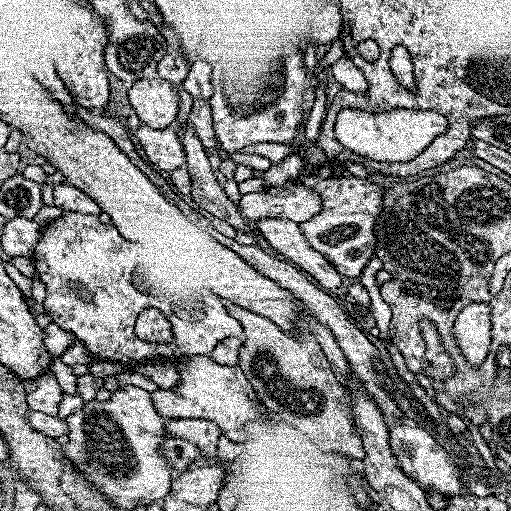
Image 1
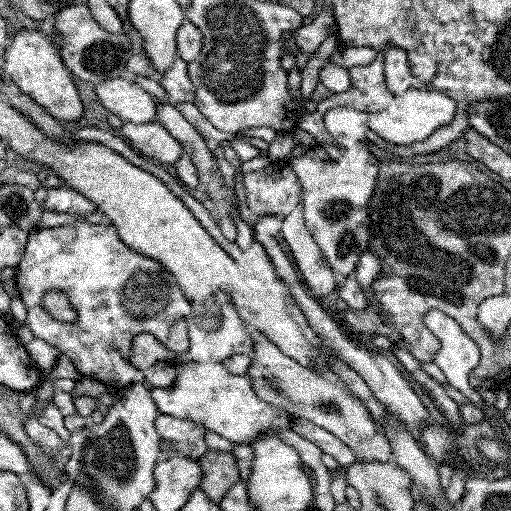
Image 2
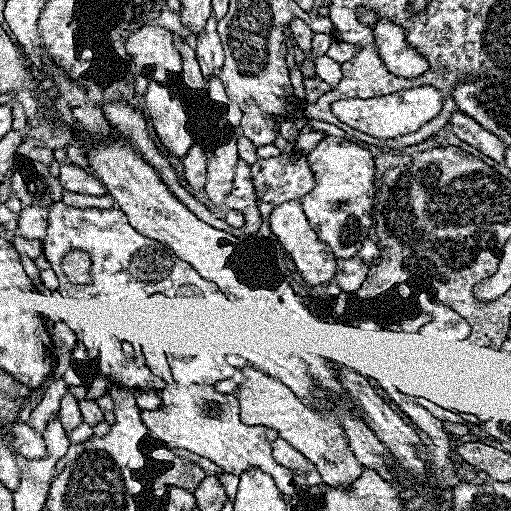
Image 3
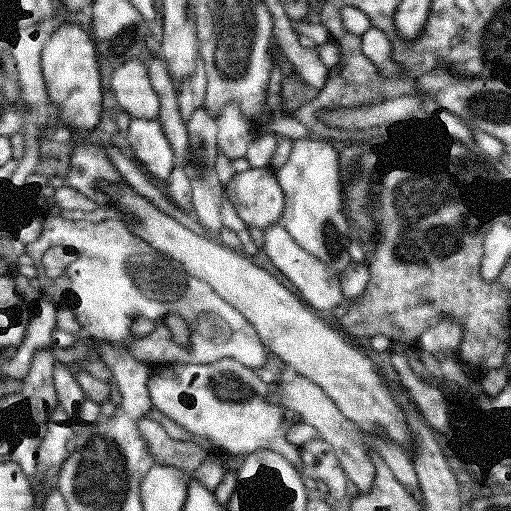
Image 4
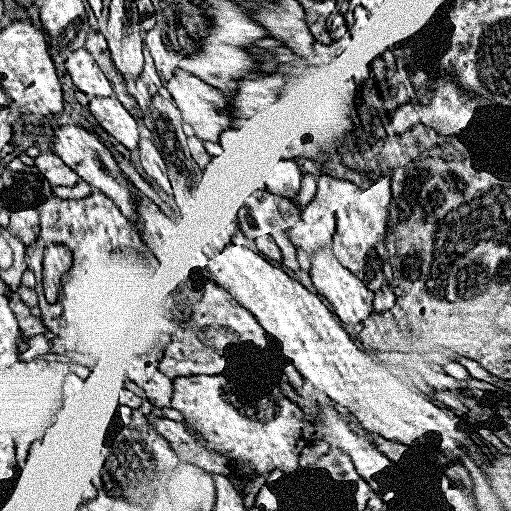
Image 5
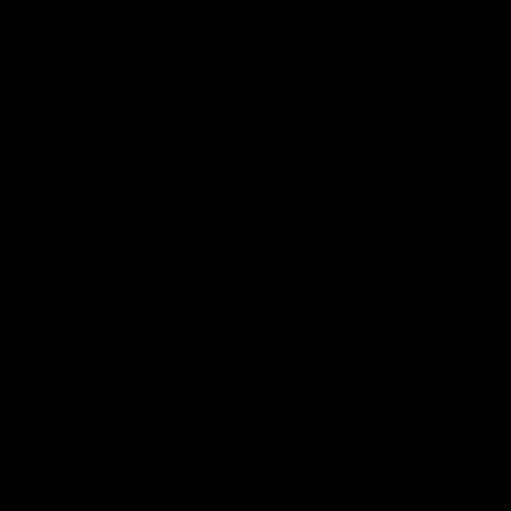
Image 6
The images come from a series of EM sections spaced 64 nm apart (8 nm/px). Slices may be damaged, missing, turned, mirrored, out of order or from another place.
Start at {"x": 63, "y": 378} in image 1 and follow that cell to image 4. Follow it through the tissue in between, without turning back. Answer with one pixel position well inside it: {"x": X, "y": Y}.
{"x": 69, "y": 391}

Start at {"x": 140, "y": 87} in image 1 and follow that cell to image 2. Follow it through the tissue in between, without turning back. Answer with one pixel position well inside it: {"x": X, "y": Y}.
{"x": 128, "y": 100}

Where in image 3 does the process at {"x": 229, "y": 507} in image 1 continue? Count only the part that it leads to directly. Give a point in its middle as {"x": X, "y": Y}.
{"x": 211, "y": 498}

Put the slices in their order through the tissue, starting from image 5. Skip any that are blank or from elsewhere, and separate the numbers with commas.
5, 4, 3, 2, 1

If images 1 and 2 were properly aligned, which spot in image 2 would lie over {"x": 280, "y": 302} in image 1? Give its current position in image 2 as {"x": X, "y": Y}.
{"x": 279, "y": 314}

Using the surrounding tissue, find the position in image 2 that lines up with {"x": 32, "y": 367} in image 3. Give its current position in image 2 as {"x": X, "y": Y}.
{"x": 14, "y": 375}

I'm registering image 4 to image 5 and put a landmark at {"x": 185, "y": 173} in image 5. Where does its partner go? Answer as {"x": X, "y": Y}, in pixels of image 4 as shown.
{"x": 211, "y": 193}

